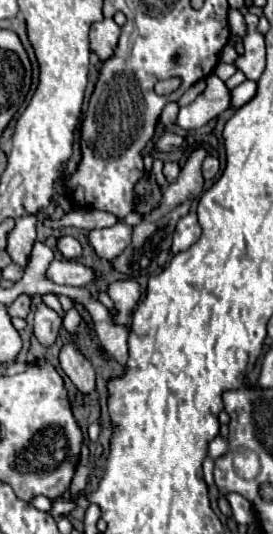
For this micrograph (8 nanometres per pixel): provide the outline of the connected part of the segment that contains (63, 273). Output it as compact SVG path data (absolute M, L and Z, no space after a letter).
M62 259L62 261L52 261L50 267L46 269L44 273L46 279L58 283L58 285L74 285L74 287L84 287L88 281L94 279L94 271L84 267L82 263L78 261L68 261L68 259Z

